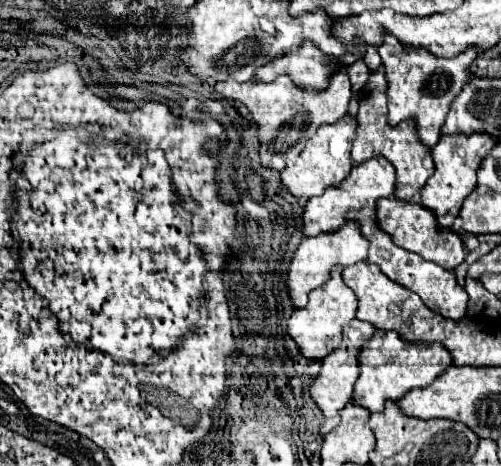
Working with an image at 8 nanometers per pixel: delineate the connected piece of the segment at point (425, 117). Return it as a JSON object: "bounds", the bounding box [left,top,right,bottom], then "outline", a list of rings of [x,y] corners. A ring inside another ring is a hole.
{"bounds":[379,35,477,149],"outline":[[[385,35],[385,41],[379,47],[379,55],[387,77],[387,97],[389,97],[387,123],[393,127],[397,125],[397,121],[405,119],[415,121],[421,143],[431,149],[433,145],[437,145],[441,137],[441,123],[445,123],[445,115],[449,111],[453,95],[457,95],[457,91],[461,91],[465,81],[469,81],[471,77],[467,69],[475,61],[477,51],[469,49],[465,51],[465,55],[457,55],[457,59],[437,59],[427,51],[405,51],[401,43],[397,43],[397,39]]]}

